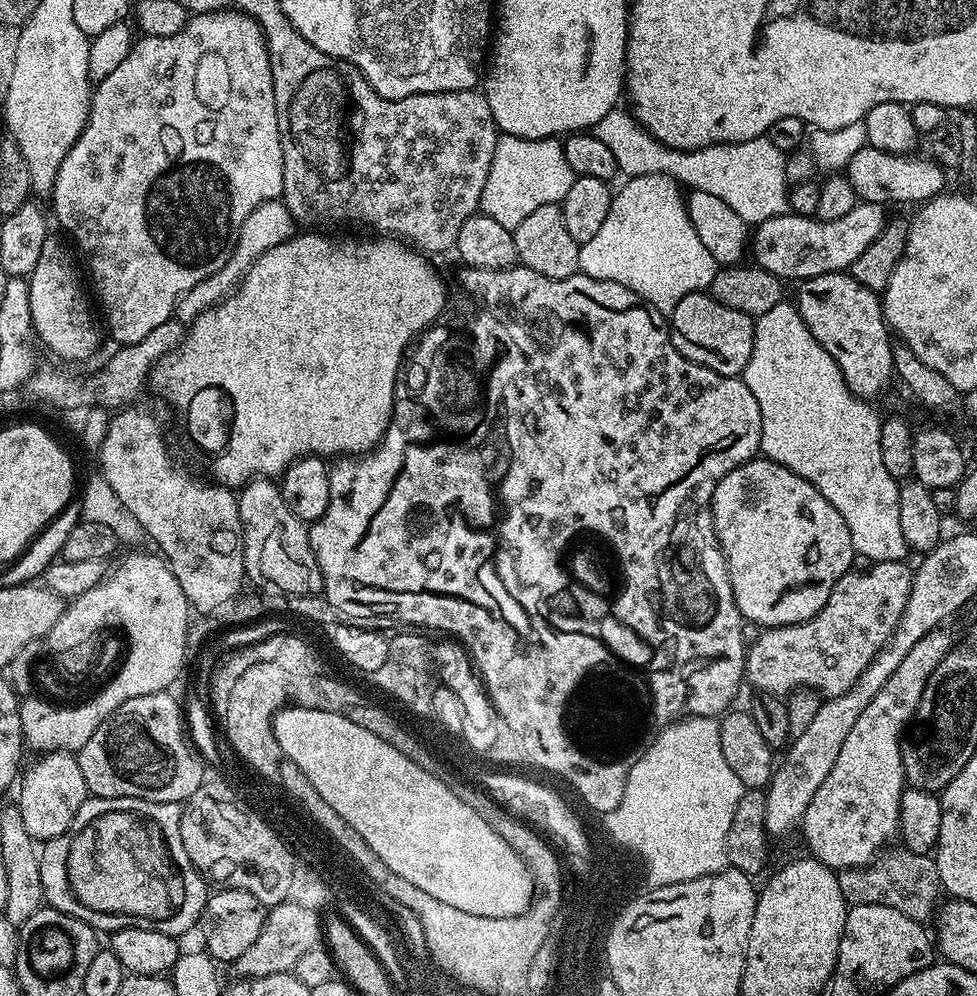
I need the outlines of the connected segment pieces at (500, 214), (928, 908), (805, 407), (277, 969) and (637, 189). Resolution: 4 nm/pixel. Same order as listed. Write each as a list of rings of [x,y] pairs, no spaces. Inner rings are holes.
[[[501,135],[496,142],[494,162],[490,162],[490,174],[482,190],[479,211],[499,225],[515,230],[522,218],[534,214],[538,206],[563,202],[576,178],[576,172],[570,170],[570,162],[566,162],[564,146],[559,139],[526,140]]]
[[[905,848],[893,850],[862,868],[843,869],[838,874],[843,898],[849,907],[886,905],[901,911],[908,918],[927,923],[935,915],[938,908],[936,902],[942,894],[936,861],[930,854],[914,854]]]
[[[781,302],[766,310],[766,314],[755,317],[754,323],[754,350],[750,362],[746,362],[742,379],[758,401],[758,410],[762,410],[760,452],[775,464],[786,466],[786,470],[806,478],[806,482],[842,514],[842,522],[846,522],[850,530],[852,551],[857,557],[865,556],[872,564],[904,560],[910,549],[902,534],[902,522],[898,522],[900,484],[882,463],[881,413],[876,413],[869,401],[855,396],[846,386],[838,362],[834,362],[818,338],[810,334],[795,303]]]
[[[289,898],[280,904],[273,904],[267,909],[262,934],[254,938],[254,942],[234,962],[235,975],[253,980],[265,977],[266,974],[282,974],[292,972],[296,963],[307,951],[312,950],[322,940],[322,916],[312,916],[312,912],[304,912],[304,903],[296,898]]]
[[[642,174],[623,181],[625,184],[615,189],[610,211],[598,229],[598,234],[590,238],[590,242],[580,245],[580,272],[595,280],[618,282],[634,294],[638,294],[645,304],[651,304],[659,312],[668,314],[686,294],[711,289],[714,274],[718,267],[715,258],[702,246],[702,238],[698,238],[698,230],[688,217],[684,205],[686,196],[681,185],[665,176],[658,174]]]

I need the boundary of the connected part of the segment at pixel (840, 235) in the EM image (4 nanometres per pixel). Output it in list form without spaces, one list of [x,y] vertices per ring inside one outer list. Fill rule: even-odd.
[[[857,202],[854,210],[850,210],[850,214],[842,214],[833,220],[817,220],[815,216],[791,214],[770,218],[766,222],[755,225],[750,236],[750,256],[756,259],[753,260],[755,267],[770,270],[770,274],[780,277],[785,282],[791,282],[791,280],[803,282],[822,274],[842,272],[851,269],[852,264],[858,262],[858,258],[862,258],[862,254],[866,254],[870,242],[874,242],[874,238],[878,238],[878,234],[882,234],[884,225],[890,219],[889,213],[884,212],[887,211],[883,204]]]

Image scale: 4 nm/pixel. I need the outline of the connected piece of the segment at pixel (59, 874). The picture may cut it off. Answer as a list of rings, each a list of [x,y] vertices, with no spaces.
[[[89,795],[82,806],[78,806],[78,814],[74,814],[74,822],[66,831],[39,849],[42,890],[47,907],[87,920],[88,925],[100,934],[117,932],[122,922],[130,928],[149,928],[177,938],[183,937],[183,932],[191,928],[193,931],[204,903],[208,901],[210,888],[190,862],[186,846],[182,846],[181,811],[180,804],[170,802]]]

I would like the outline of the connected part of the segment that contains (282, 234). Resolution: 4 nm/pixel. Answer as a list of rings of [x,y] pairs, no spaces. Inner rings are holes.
[[[283,199],[267,200],[262,206],[255,208],[250,214],[250,218],[246,218],[246,222],[242,222],[236,245],[230,254],[230,262],[226,262],[226,266],[222,266],[222,270],[214,270],[214,274],[210,274],[210,278],[198,282],[198,286],[194,286],[194,290],[186,290],[183,298],[176,303],[175,319],[187,326],[192,321],[197,320],[207,308],[212,308],[215,304],[232,295],[248,272],[248,268],[254,266],[254,262],[258,258],[262,258],[262,254],[266,254],[266,250],[274,250],[274,246],[291,238],[297,228],[298,225],[292,219]]]

